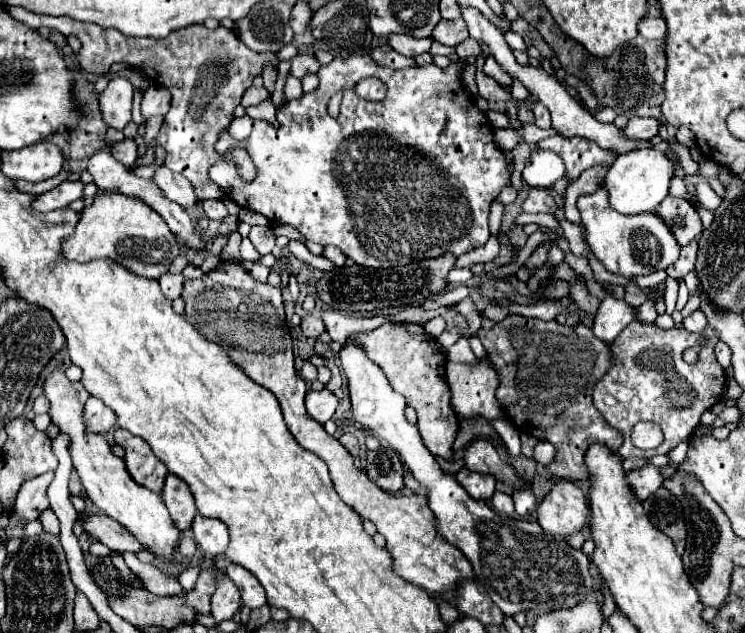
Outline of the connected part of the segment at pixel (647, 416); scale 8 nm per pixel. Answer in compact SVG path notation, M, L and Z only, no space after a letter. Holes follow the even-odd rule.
M641 321L629 323L611 343L613 367L595 385L593 405L601 411L611 427L623 433L623 445L619 447L619 455L623 459L633 455L653 457L659 453L669 453L679 441L693 435L703 411L721 401L727 377L713 353L717 335L713 329L709 329L709 347L703 347L697 363L689 365L681 355L695 343L697 335L689 333L685 327L663 331L657 325L645 325ZM639 421L651 421L663 429L663 443L659 447L643 451L631 443L631 429Z

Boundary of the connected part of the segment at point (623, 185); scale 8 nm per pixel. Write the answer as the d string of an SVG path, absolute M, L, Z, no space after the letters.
M635 149L615 159L605 175L603 187L609 193L609 205L623 215L639 215L653 211L669 193L669 181L673 177L673 161L659 149Z

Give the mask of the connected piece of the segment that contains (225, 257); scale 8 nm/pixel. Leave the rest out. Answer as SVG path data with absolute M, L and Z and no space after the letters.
M229 233L227 237L227 247L221 251L221 261L231 261L239 263L239 233Z

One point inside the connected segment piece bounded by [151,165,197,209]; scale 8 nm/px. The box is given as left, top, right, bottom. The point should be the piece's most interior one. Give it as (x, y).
(177, 188)

